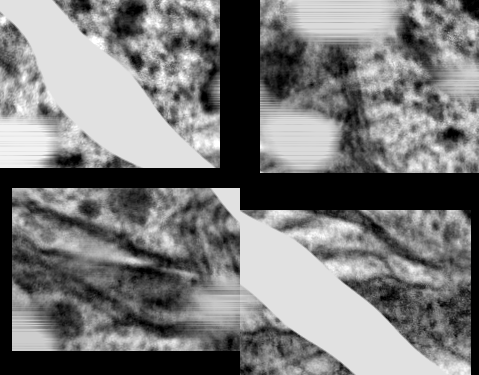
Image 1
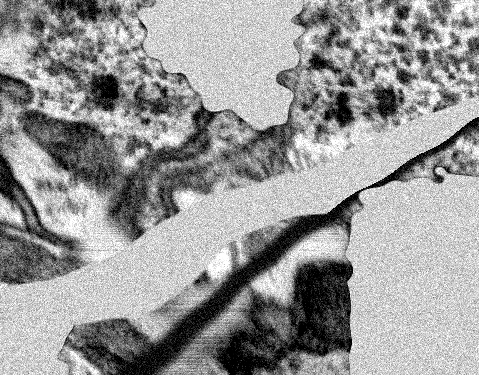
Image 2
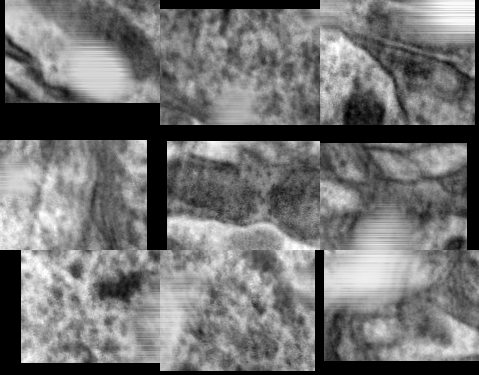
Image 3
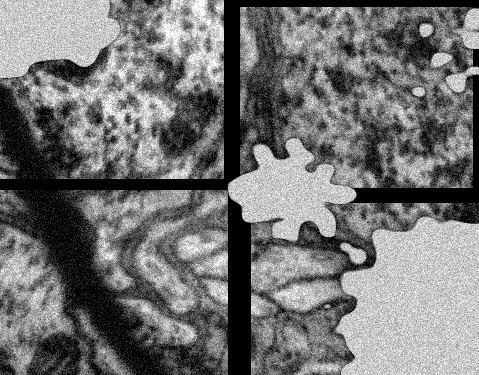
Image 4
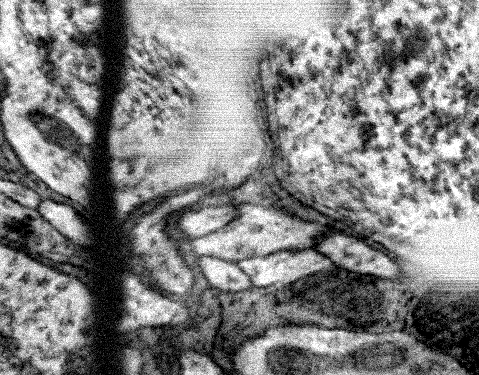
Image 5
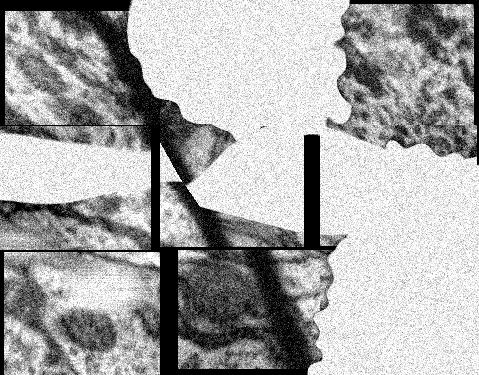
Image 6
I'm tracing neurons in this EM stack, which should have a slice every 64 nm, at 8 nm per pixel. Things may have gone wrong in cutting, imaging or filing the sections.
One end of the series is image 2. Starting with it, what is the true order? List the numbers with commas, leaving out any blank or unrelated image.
2, 3, 5, 4, 1, 6

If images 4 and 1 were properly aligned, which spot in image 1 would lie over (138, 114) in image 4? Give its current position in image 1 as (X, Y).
(176, 67)

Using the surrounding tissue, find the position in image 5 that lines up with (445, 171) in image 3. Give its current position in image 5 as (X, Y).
(270, 280)

